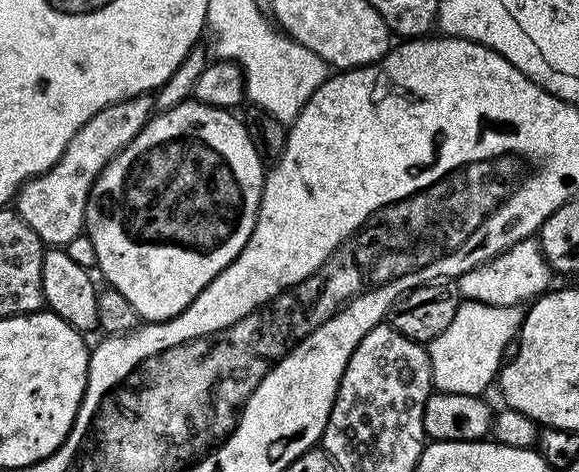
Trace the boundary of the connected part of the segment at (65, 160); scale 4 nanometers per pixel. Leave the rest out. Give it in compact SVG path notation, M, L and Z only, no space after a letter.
M150 95L129 97L96 111L96 115L92 115L92 119L88 119L88 123L84 123L84 127L80 127L76 135L72 135L68 147L64 147L64 155L60 155L60 159L48 172L31 177L22 184L16 194L16 211L22 216L24 223L28 223L32 231L36 231L41 241L50 247L64 247L72 243L72 239L83 236L86 228L86 204L100 171L104 171L106 164L117 153L124 151L124 147L128 147L128 143L132 143L136 135L140 135L154 112L154 98Z

